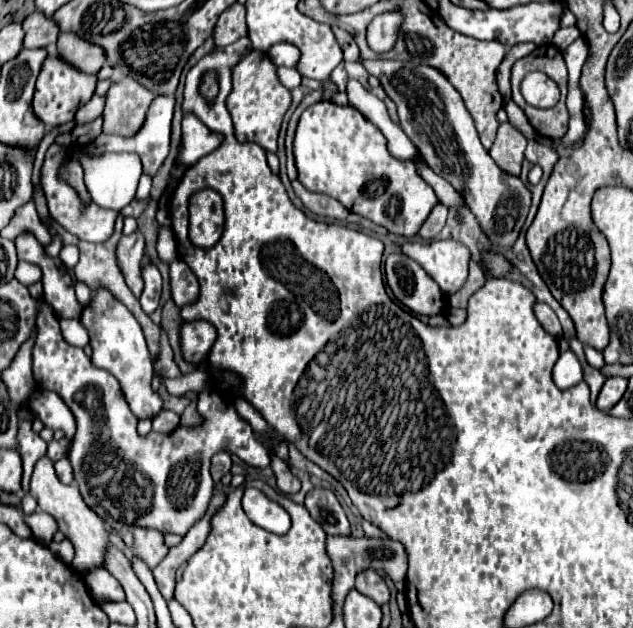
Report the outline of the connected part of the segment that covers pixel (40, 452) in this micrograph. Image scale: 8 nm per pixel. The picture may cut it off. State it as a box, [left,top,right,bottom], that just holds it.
[19,420,47,492]

